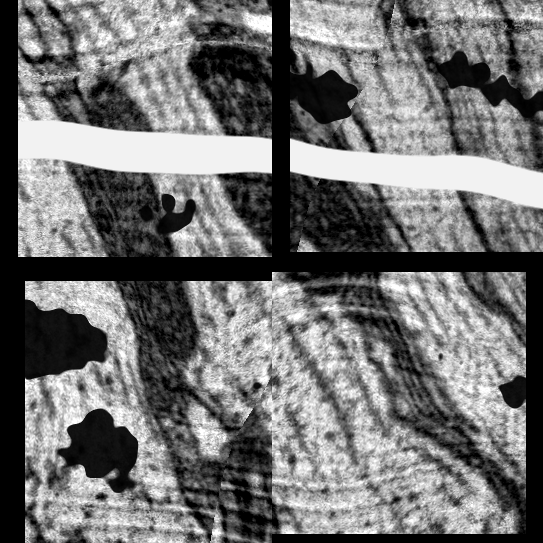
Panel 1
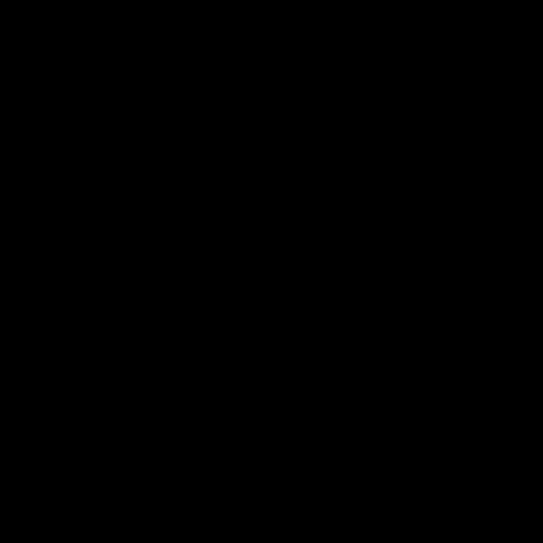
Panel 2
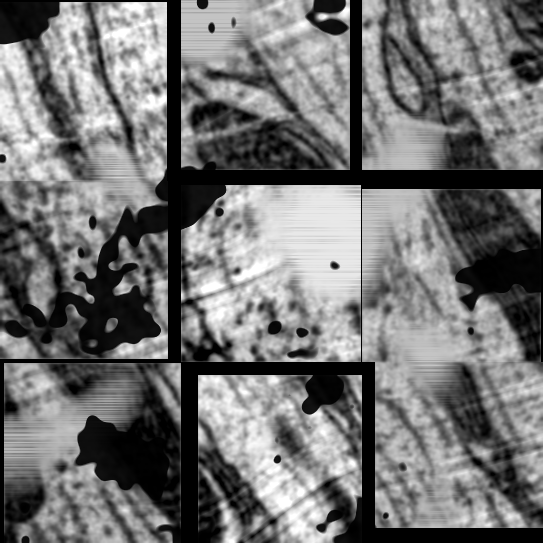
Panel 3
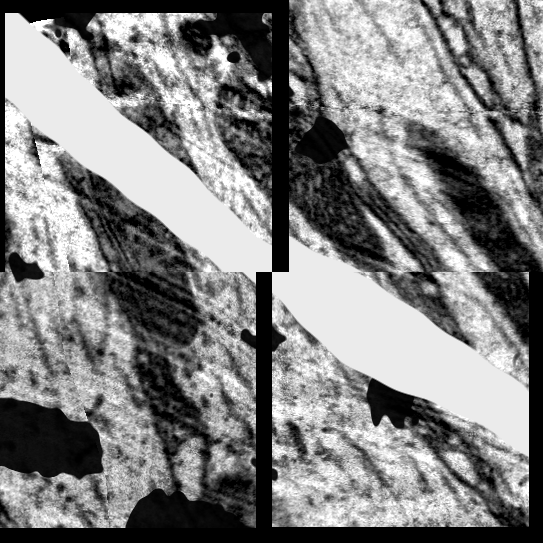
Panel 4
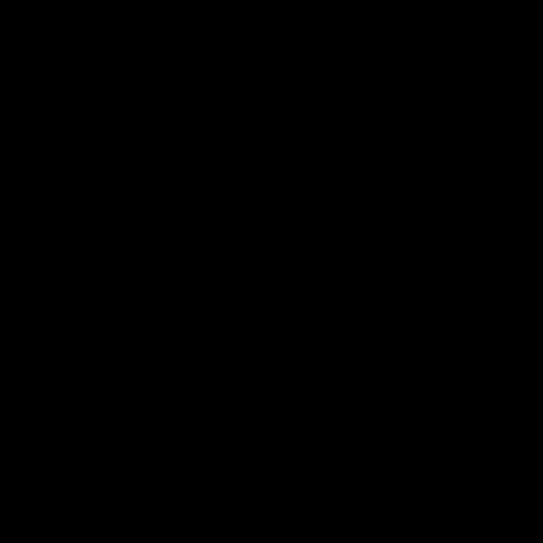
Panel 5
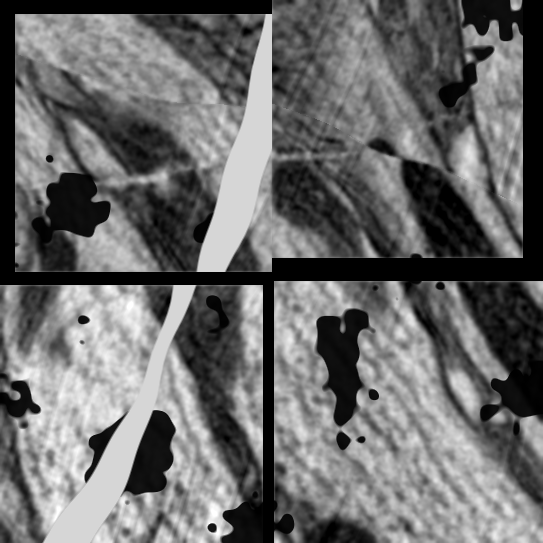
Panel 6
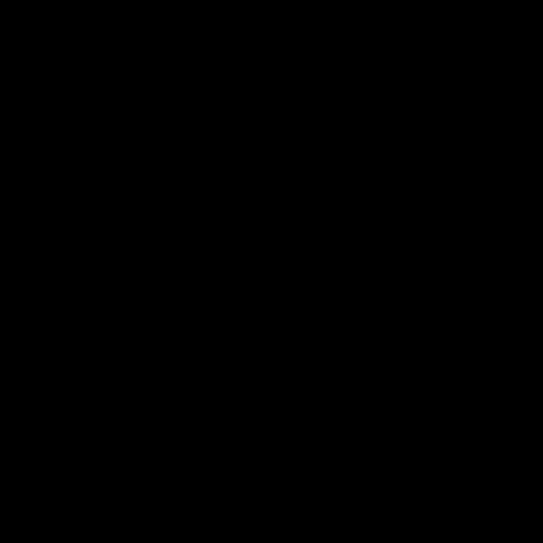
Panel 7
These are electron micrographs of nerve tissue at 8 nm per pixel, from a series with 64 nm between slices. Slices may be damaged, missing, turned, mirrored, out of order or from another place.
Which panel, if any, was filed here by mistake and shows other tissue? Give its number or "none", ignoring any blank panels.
none

